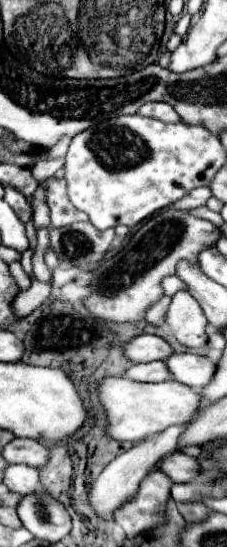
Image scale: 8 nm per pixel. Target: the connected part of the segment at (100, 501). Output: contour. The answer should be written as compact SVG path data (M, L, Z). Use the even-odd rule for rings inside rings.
M191 422L177 424L177 426L169 426L167 430L163 430L163 432L159 432L159 434L153 434L153 436L149 436L149 438L137 442L133 448L125 450L125 452L123 452L121 456L117 456L111 464L107 464L105 470L99 474L99 478L93 482L93 488L91 488L91 494L89 494L89 500L91 500L93 508L95 508L101 516L111 516L113 510L117 510L123 502L127 502L127 500L135 494L135 490L137 490L141 478L145 478L145 476L149 474L149 470L157 464L157 460L177 448L177 440L179 440L179 436L187 430L189 424L191 424Z

